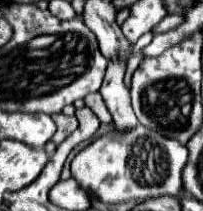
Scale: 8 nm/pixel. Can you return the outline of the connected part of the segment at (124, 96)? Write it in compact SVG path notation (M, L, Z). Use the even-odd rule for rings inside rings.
M110 61L100 87L100 95L112 115L116 131L130 131L138 125L134 109L130 105L130 91L124 85L126 61Z

